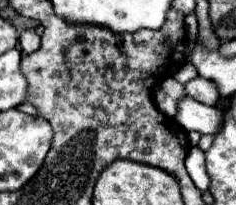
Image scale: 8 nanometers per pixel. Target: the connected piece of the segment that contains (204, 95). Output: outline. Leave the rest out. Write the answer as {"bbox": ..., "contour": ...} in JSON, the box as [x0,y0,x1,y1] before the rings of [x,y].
{"bbox":[185,79,219,105],"contour":[[[193,79],[185,85],[185,93],[193,99],[197,99],[203,105],[217,105],[219,95],[217,95],[217,87],[213,87],[213,83],[209,83],[207,79]]]}

